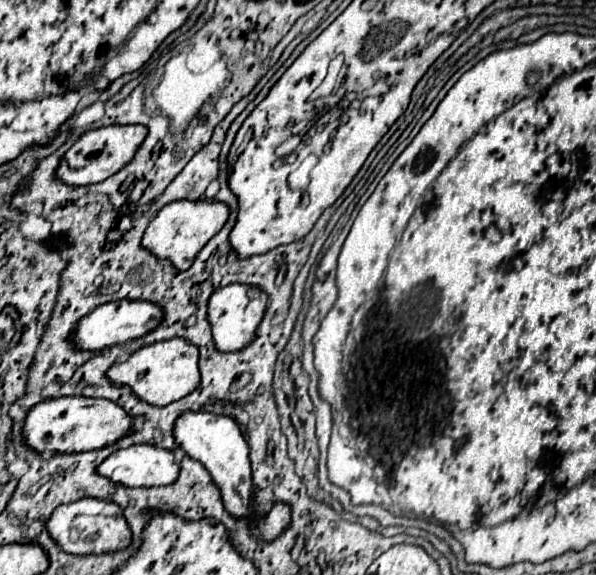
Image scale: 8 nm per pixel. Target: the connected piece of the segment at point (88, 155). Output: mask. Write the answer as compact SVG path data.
M140 124L134 126L104 126L96 130L84 132L60 158L60 164L56 168L56 178L62 180L68 186L88 186L98 184L106 180L108 176L122 170L138 150L138 146L144 142L148 130Z

